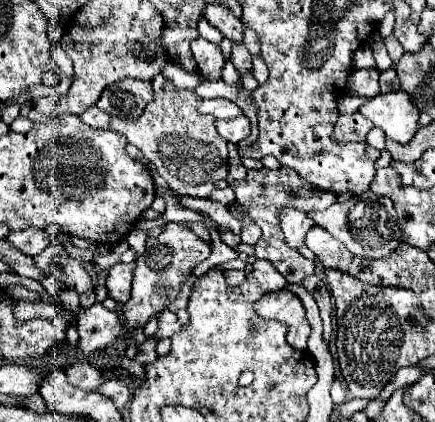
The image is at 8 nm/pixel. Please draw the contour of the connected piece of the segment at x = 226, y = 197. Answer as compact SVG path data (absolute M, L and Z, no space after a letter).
M227 177L227 187L224 189L216 189L214 190L208 197L208 200L221 203L225 206L233 203L236 200L235 193L231 187L231 185L235 182L233 177Z

